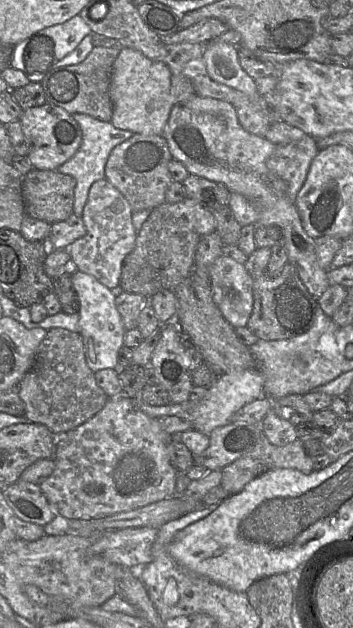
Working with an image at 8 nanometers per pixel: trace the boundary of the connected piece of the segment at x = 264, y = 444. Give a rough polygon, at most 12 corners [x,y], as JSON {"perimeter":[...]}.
{"perimeter":[[262,433],[249,452],[220,470],[235,495],[278,468],[311,473],[300,438],[276,446]]}

